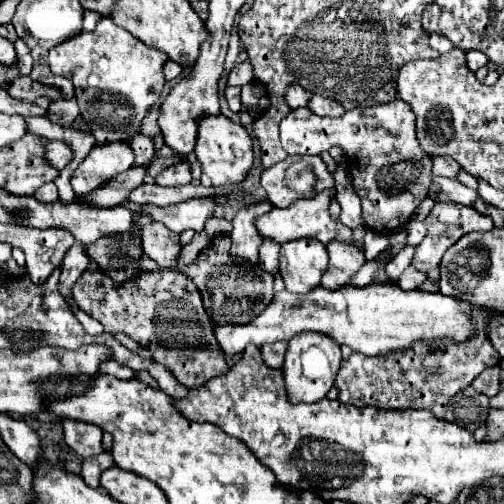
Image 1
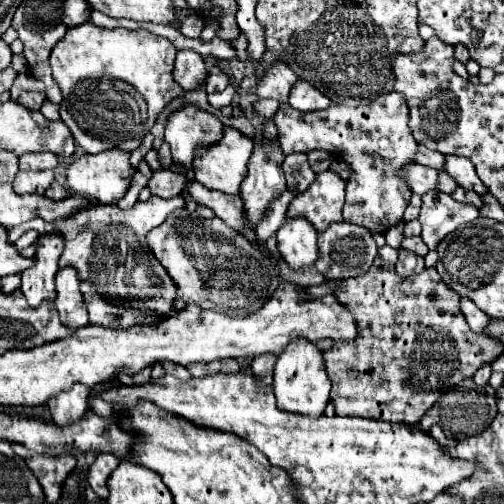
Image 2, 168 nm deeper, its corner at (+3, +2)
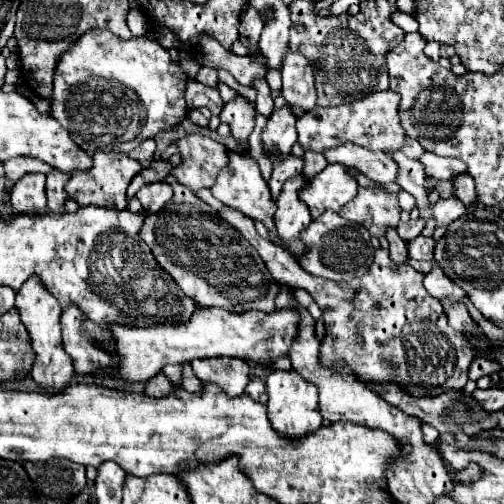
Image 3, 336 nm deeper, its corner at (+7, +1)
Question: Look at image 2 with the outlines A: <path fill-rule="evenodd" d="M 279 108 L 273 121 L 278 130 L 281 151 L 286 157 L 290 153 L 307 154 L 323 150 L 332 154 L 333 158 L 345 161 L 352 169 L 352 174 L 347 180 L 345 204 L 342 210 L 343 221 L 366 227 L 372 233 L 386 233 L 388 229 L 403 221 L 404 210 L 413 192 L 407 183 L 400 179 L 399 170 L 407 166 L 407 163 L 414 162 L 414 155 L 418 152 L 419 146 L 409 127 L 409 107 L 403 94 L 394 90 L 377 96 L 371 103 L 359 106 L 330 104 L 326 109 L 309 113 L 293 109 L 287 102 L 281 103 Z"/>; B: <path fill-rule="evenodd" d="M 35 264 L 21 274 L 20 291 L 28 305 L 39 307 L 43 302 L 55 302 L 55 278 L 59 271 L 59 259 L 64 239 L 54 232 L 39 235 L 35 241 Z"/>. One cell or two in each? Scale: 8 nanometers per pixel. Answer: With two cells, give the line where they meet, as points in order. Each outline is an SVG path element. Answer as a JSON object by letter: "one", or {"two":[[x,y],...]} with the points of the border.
{"A":"one","B":"one"}

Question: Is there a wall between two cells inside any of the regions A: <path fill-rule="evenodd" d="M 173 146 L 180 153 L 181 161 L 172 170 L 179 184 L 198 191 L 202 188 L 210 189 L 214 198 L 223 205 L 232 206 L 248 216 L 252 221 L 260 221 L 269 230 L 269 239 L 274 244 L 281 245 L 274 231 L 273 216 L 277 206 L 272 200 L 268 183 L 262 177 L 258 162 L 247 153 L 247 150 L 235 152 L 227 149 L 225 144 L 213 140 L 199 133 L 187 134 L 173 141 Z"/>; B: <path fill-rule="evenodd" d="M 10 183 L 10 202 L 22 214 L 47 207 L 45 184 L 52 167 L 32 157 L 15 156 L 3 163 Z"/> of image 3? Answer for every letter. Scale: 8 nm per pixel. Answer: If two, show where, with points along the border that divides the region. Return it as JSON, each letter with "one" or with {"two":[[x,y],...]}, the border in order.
{"A":{"two":[[227,149],[227,163],[217,173],[215,181],[209,188]]},"B":{"two":[[46,175],[41,172],[31,172],[24,174],[10,184]]}}

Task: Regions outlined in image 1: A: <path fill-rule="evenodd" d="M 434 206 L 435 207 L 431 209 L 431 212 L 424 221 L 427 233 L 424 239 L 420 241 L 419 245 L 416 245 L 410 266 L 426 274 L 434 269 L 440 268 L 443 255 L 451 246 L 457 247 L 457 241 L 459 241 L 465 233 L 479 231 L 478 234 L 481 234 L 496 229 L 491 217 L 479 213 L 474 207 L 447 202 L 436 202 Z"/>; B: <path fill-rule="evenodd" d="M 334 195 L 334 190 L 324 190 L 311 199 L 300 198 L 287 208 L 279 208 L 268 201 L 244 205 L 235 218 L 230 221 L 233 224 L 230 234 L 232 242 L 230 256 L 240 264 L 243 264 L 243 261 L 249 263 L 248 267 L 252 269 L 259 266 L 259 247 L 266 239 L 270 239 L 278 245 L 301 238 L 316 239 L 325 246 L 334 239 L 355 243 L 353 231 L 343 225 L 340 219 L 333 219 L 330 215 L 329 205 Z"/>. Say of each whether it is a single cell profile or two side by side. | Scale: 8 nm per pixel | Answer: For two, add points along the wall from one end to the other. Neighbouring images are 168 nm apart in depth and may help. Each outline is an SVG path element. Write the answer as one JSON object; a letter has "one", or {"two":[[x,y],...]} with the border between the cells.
{"A":"one","B":{"two":[[274,206],[261,214],[253,222],[258,234],[264,239]]}}

